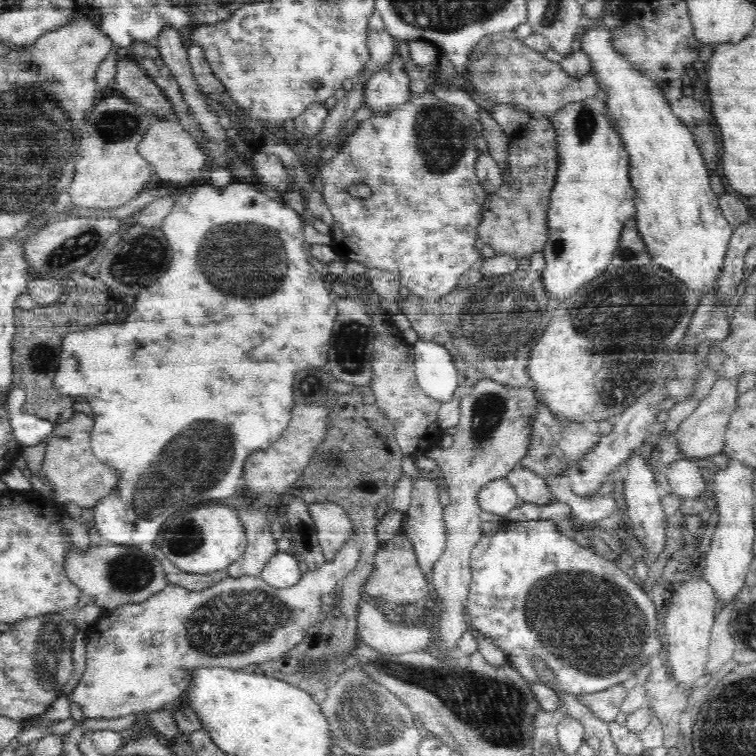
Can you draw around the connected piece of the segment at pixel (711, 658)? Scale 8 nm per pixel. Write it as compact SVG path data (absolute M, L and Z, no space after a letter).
M734 596L726 607L716 614L713 629L707 652L706 672L703 674L714 674L718 672L724 664L732 662L732 654L734 654L734 640L730 636L731 632L729 624L731 623L732 610L736 606L738 598Z

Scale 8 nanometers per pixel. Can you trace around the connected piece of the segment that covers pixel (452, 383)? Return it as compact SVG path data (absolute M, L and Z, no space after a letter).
M420 340L412 348L416 357L415 377L422 393L443 404L451 402L460 385L450 352L434 342Z

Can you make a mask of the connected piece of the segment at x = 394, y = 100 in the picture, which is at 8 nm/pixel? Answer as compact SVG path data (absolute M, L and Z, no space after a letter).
M397 57L367 78L363 104L374 115L388 114L394 107L408 102L414 96L410 91L411 80L404 71L403 63L404 61Z

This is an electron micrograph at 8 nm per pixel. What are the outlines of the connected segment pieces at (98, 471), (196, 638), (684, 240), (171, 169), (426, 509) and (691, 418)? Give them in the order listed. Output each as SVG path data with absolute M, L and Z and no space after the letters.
M75 412L68 421L68 423L54 423L52 434L45 440L47 449L42 464L42 471L44 471L42 479L54 490L54 496L50 501L62 508L65 508L65 502L78 504L82 509L93 508L101 498L111 494L111 490L114 490L120 478L112 467L98 461L94 455L89 443L93 417Z
M355 533L352 534L352 538L348 538L348 542L342 546L342 550L336 554L334 560L326 561L320 568L313 571L304 570L302 578L290 586L290 588L276 588L274 585L268 584L261 579L260 576L240 576L240 578L226 577L224 580L220 580L206 588L206 590L186 590L181 586L169 583L164 590L157 592L151 598L148 598L145 602L135 604L124 604L118 606L115 610L103 612L103 614L88 628L86 633L87 651L85 656L86 670L84 674L80 676L78 683L75 683L67 690L67 695L70 701L76 702L82 709L84 718L94 719L111 719L120 718L129 714L141 714L148 711L159 711L160 709L167 708L173 703L177 703L180 700L180 694L187 689L189 685L189 674L197 668L210 668L220 667L226 669L240 669L244 666L250 666L250 664L258 664L258 662L264 662L264 660L274 660L278 656L282 656L284 652L288 652L291 648L294 648L303 638L312 626L318 624L318 618L322 614L322 605L328 601L328 594L334 591L334 588L342 582L343 578L346 578L354 568L356 568L357 562L360 558L360 546L355 544Z
M606 27L585 29L577 43L578 47L589 56L591 72L596 77L600 94L605 95L606 116L614 123L623 148L629 156L629 177L635 190L635 219L638 232L652 256L652 264L666 269L678 277L686 288L702 294L719 287L715 278L719 275L727 248L734 234L731 226L718 206L718 196L710 187L711 173L704 166L702 153L696 148L690 128L673 113L669 100L664 97L658 83L640 71L634 63L622 58L612 45L612 33Z
M158 118L154 120L138 143L137 151L140 156L150 163L154 169L155 179L172 182L179 188L188 188L188 184L198 179L201 170L206 166L209 154L177 122Z
M423 475L413 478L411 499L408 511L403 514L401 530L405 537L410 540L416 555L416 562L425 578L430 578L434 564L440 560L445 549L446 523L444 523L443 505L439 499L439 488L434 479Z
M736 376L736 378L718 379L712 386L709 396L679 424L674 435L678 441L678 449L685 458L704 459L723 452L727 424L730 415L737 407L739 377L742 378Z

